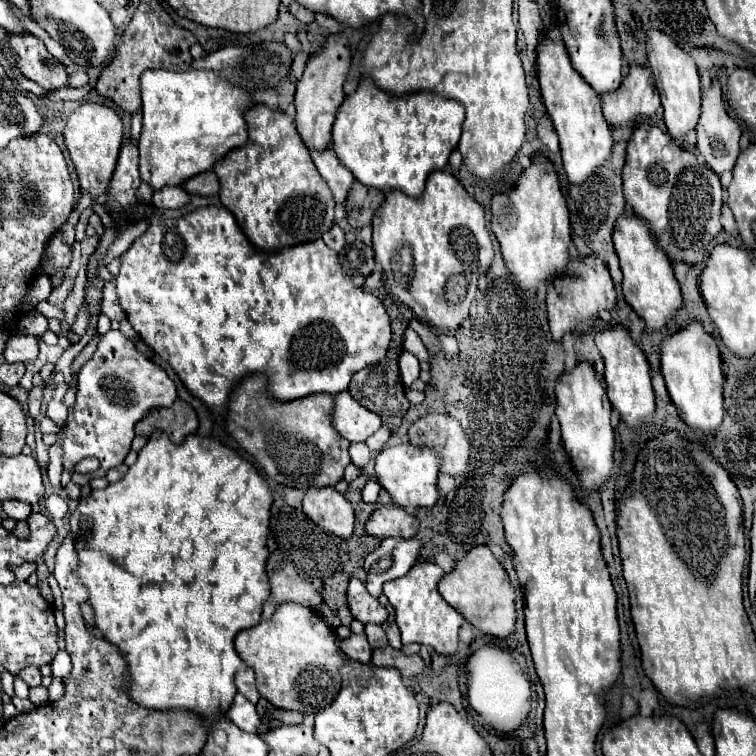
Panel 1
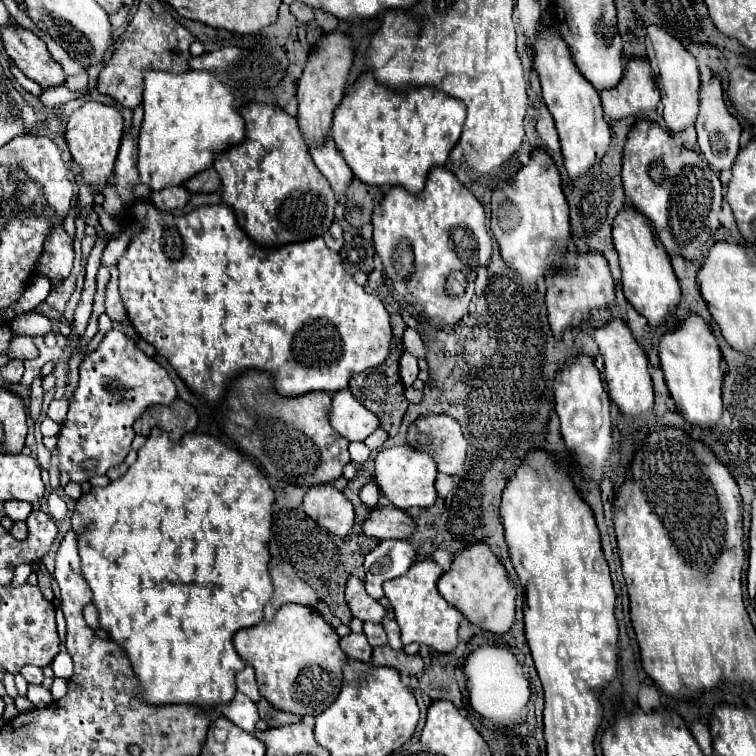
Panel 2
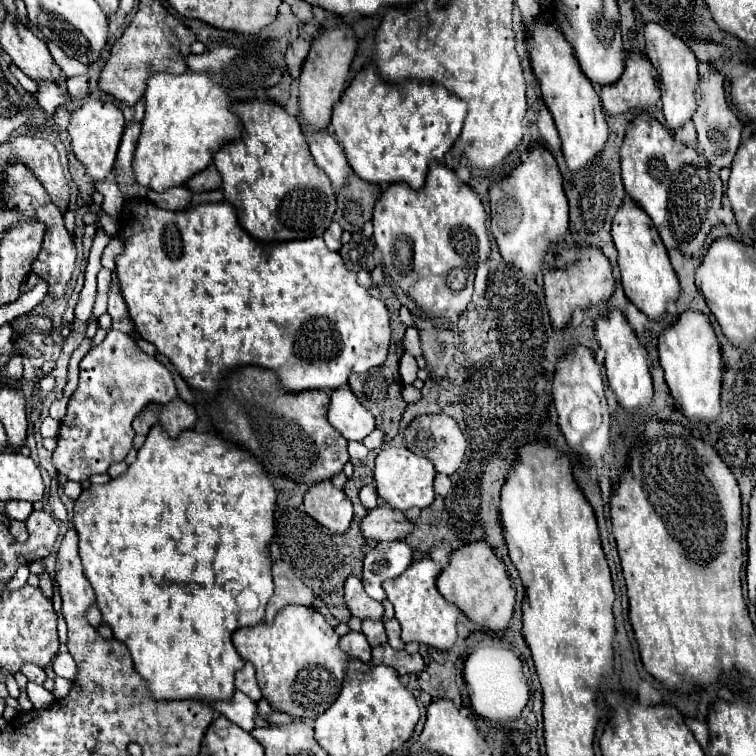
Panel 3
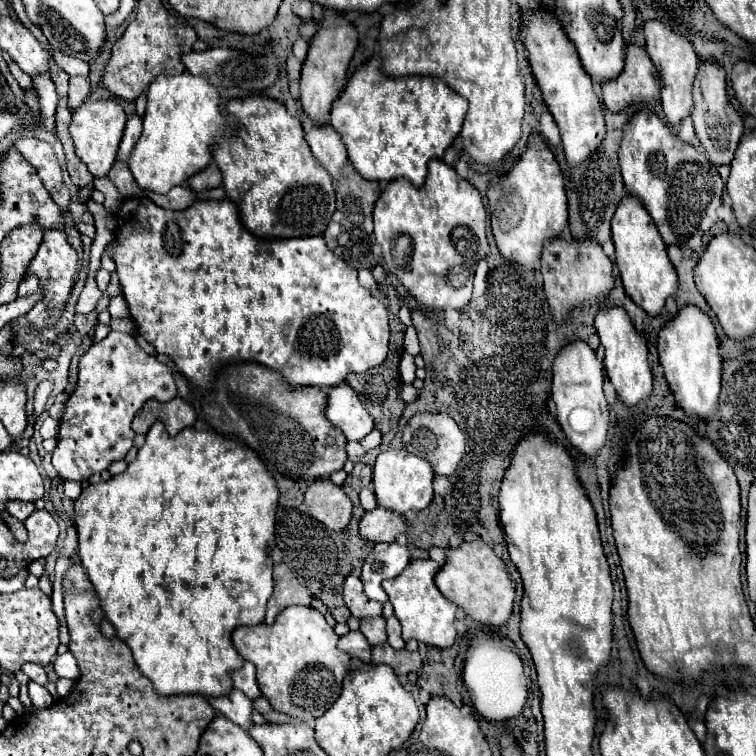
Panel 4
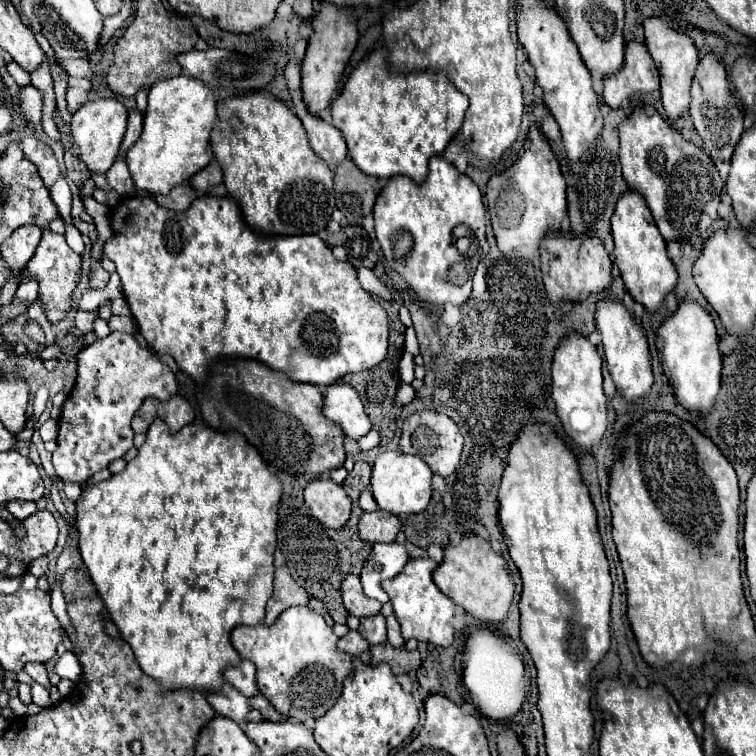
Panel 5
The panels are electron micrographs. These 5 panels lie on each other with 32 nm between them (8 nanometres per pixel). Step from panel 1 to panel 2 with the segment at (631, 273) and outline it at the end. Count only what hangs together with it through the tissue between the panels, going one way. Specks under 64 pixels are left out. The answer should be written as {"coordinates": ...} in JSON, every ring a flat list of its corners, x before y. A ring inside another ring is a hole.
{"coordinates":[[626,206,614,220,612,230,614,248,620,256,620,270,622,270,622,286,626,300,642,314,650,326,664,324,666,316,672,312,674,306,680,304,680,286,674,276,670,258,650,228,650,222,636,212,634,208]]}

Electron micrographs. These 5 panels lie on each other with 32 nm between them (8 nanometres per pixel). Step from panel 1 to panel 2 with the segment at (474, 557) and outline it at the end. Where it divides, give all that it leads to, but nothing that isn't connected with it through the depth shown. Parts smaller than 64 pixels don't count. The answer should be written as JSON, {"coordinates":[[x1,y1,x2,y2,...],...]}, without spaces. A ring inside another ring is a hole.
{"coordinates":[[474,544,466,548,460,556,456,556,452,568,440,578,438,590,448,604,458,608,464,614,464,618,468,618,480,630,498,636,510,632,514,624,516,588,510,584,502,562,492,554,492,550,486,544]]}

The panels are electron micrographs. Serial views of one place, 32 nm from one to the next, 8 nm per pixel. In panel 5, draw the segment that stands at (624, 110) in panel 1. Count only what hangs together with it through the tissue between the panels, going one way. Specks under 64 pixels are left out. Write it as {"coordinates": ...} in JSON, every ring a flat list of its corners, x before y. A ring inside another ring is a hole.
{"coordinates":[[628,42,622,70,604,80,604,102,612,110,618,110,624,102,632,98,644,100,642,96,656,96,658,90,658,70,646,46,638,42]]}

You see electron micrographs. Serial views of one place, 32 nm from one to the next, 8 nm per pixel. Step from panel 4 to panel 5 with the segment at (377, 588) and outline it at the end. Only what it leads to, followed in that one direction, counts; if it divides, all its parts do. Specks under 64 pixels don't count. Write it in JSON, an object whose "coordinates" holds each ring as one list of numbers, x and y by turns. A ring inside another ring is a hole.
{"coordinates":[[398,542,376,544,372,548,368,560,364,562,364,568,360,574,364,594,368,594,370,598,374,598,382,604,389,602,389,596,380,583,382,580,388,580,388,578,394,578,396,574,400,574,408,560,410,560,410,556,408,556,406,548]]}

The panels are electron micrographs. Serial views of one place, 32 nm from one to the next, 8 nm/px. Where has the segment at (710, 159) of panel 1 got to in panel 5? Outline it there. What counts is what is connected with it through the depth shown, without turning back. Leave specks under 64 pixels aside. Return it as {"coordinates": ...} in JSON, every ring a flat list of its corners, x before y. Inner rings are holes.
{"coordinates":[[706,54,700,58,698,70,696,70,696,76,692,82,690,116,692,116,696,132,700,134,702,142,704,142,704,148,710,152,710,158,730,162,734,148,744,132,744,126,742,126,744,116,742,116,740,108,736,106,736,100,732,96,732,88,728,84,726,70,714,54]]}

